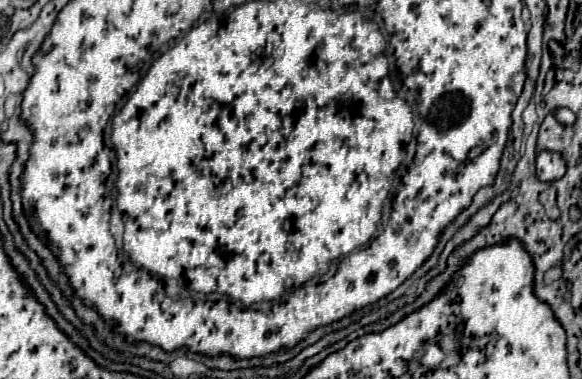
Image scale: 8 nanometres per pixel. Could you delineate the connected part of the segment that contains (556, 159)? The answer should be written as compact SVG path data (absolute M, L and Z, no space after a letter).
M538 152L536 156L536 176L538 178L544 178L544 180L556 180L564 174L566 166L564 166L564 160L560 154L556 152Z

